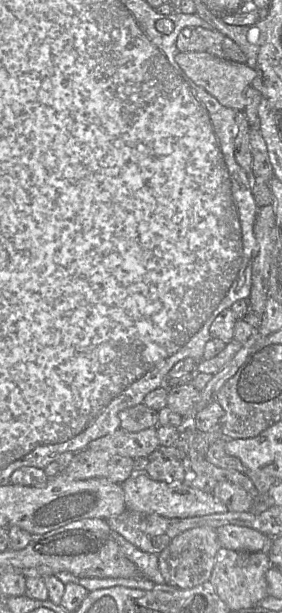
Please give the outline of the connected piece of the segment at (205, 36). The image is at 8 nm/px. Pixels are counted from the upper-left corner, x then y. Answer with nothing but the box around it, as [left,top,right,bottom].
[177,27,246,64]

